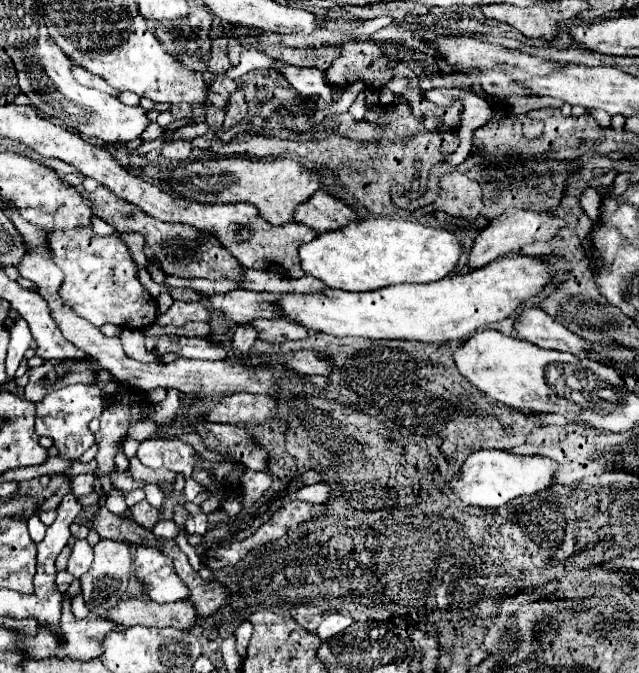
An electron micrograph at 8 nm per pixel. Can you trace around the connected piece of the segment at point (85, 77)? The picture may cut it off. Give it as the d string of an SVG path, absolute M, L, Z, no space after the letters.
M80 66L74 68L74 76L76 76L76 80L78 80L80 84L84 84L84 86L88 86L88 88L96 88L96 90L102 90L102 92L110 92L110 94L116 96L116 92L114 92L100 76L96 76L96 74L92 74L92 72L80 68Z

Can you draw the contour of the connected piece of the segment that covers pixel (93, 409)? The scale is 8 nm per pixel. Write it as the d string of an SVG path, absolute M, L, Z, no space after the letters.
M96 384L68 385L47 393L42 402L36 405L36 432L40 436L50 436L62 458L78 460L94 444L94 436L88 430L88 424L90 420L98 418L102 410L104 398Z

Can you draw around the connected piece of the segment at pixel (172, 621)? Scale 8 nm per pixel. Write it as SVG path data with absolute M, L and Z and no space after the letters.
M120 600L112 612L108 612L110 620L130 626L150 626L162 628L172 626L178 630L192 630L198 624L198 610L192 602L176 602L176 604L152 604L152 600Z

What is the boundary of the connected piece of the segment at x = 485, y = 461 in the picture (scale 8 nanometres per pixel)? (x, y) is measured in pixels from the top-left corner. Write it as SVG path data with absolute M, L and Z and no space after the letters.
M478 450L470 454L460 468L458 474L452 478L454 494L474 506L482 508L500 508L512 498L518 498L522 494L536 494L554 484L554 472L558 470L556 460L544 458L544 456L518 456L510 454L506 450Z

